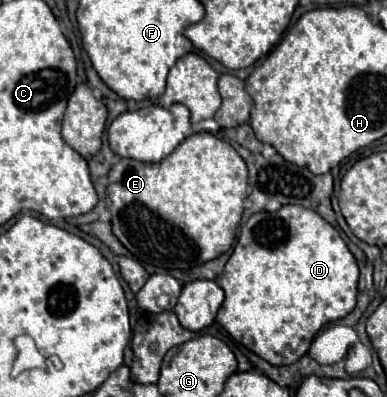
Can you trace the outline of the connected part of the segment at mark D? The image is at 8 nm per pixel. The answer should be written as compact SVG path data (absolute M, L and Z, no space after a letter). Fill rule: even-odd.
M287 204L283 206L281 210L277 212L257 212L253 214L241 228L239 232L239 238L237 238L237 244L233 248L233 254L229 256L227 264L225 264L225 270L221 274L221 280L219 280L219 286L223 288L225 292L225 300L219 308L219 314L217 314L217 322L237 340L241 342L245 348L249 348L251 352L255 352L257 356L261 356L263 360L267 360L269 364L273 366L287 366L287 364L293 364L297 362L303 354L307 354L309 346L311 346L311 340L315 338L315 334L327 326L329 322L337 322L341 318L345 318L353 308L355 308L355 300L357 300L357 280L359 280L359 268L357 268L357 262L353 258L353 254L349 252L347 244L343 242L343 238L339 236L339 232L329 224L325 222L315 210L309 210L305 206L299 206L299 204Z

